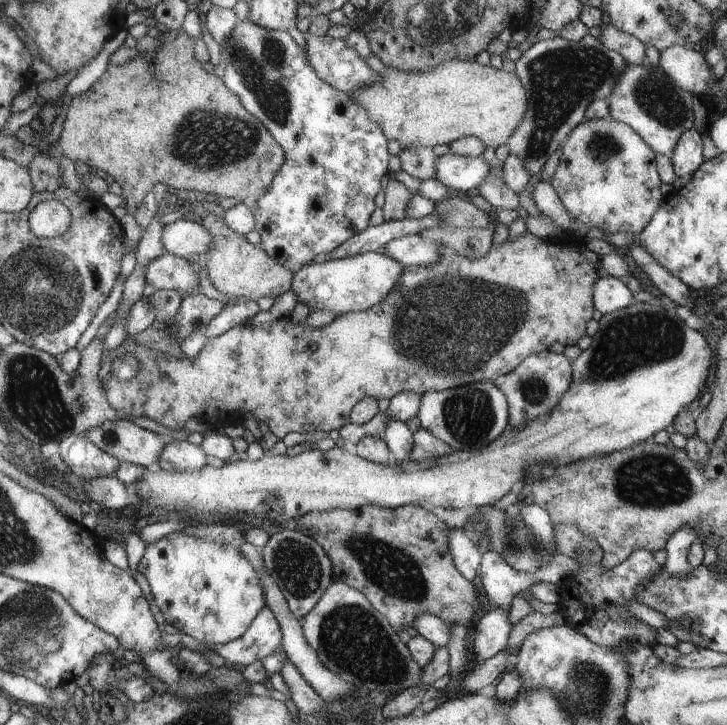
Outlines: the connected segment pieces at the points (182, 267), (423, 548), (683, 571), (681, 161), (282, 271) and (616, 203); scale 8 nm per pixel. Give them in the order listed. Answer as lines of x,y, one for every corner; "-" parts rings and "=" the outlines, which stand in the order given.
164,252
162,256
158,256
156,260
152,260
152,262
146,266
144,278
146,278
148,284
152,284
157,290
174,289
180,292
180,294
194,294
200,292
200,279
196,272
190,267
190,262
167,252
=
362,506
358,510
337,508
328,512
304,514
297,522
300,532
315,540
332,562
335,580
349,583
362,591
372,605
392,624
398,632
413,626
420,614
432,614
446,622
467,625
476,606
476,590
472,582
458,570
450,550
448,526
430,510
421,506
=
688,526
673,533
669,541
665,544
666,549
666,562
663,565
666,570
673,571
678,576
686,576
692,572
692,566
687,559
687,554
690,546
694,541
700,540
700,534
=
692,128
681,134
677,148
669,157
680,182
685,182
690,176
693,176
704,162
700,131
=
208,214
202,219
202,226
214,238
214,248
206,250
206,270
209,280
216,290
225,296
234,298
247,298
256,302
263,296
276,299
284,292
293,288
293,271
288,270
281,263
275,263
273,258
257,244
248,242
244,235
230,230
224,219
216,214
=
611,117
601,119
587,119
580,123
576,128
567,136
567,139
562,145
562,156
559,158
558,168
554,172
554,176
550,178
550,184
556,191
556,194
560,197
564,208
576,219
580,220
582,224
586,224
588,227
596,227
603,230
606,236
614,234
615,232
624,232
624,234
633,234
637,236
641,230
644,230
649,222
653,220
654,214
658,212
662,202
662,194
660,194
660,178
658,178
658,172
656,172
656,162
654,158
657,158
654,154
654,149
631,127
623,122
618,122

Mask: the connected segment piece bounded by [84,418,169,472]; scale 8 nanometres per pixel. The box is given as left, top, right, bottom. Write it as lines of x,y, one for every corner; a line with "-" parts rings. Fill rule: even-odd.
129,418
104,422
84,432
90,442
120,462
132,462
148,471
161,469
161,450
169,439
142,428

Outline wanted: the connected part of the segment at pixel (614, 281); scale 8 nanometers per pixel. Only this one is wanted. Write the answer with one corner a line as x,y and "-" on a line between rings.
602,276
602,280
594,286
594,306
602,312
602,314
626,308
630,304
634,304
634,294
628,290
628,286
623,279
612,276

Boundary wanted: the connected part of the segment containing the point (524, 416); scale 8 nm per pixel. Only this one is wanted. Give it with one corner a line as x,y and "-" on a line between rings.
551,350
529,355
510,374
498,377
498,386
505,392
509,402
509,426
522,428
534,418
546,417
558,406
573,381
573,361
564,353
554,353

